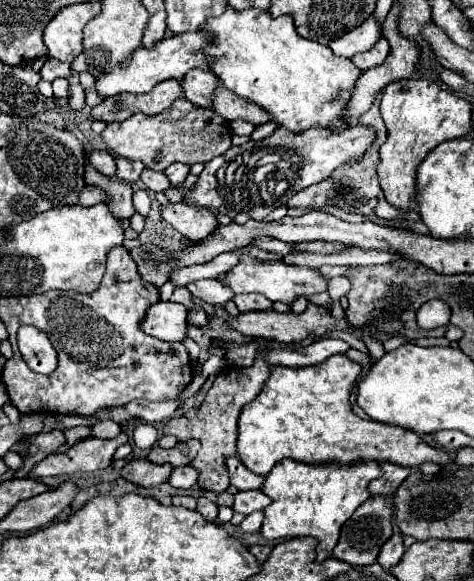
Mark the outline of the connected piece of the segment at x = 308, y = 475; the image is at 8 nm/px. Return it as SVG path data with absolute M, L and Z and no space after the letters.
M284 459L272 469L262 485L262 491L272 499L264 509L262 535L270 541L290 539L290 537L314 537L318 539L316 561L332 557L332 549L338 543L342 525L352 517L352 513L370 497L368 483L382 475L376 461L354 463L350 467L336 469L332 465L304 465L292 459Z

